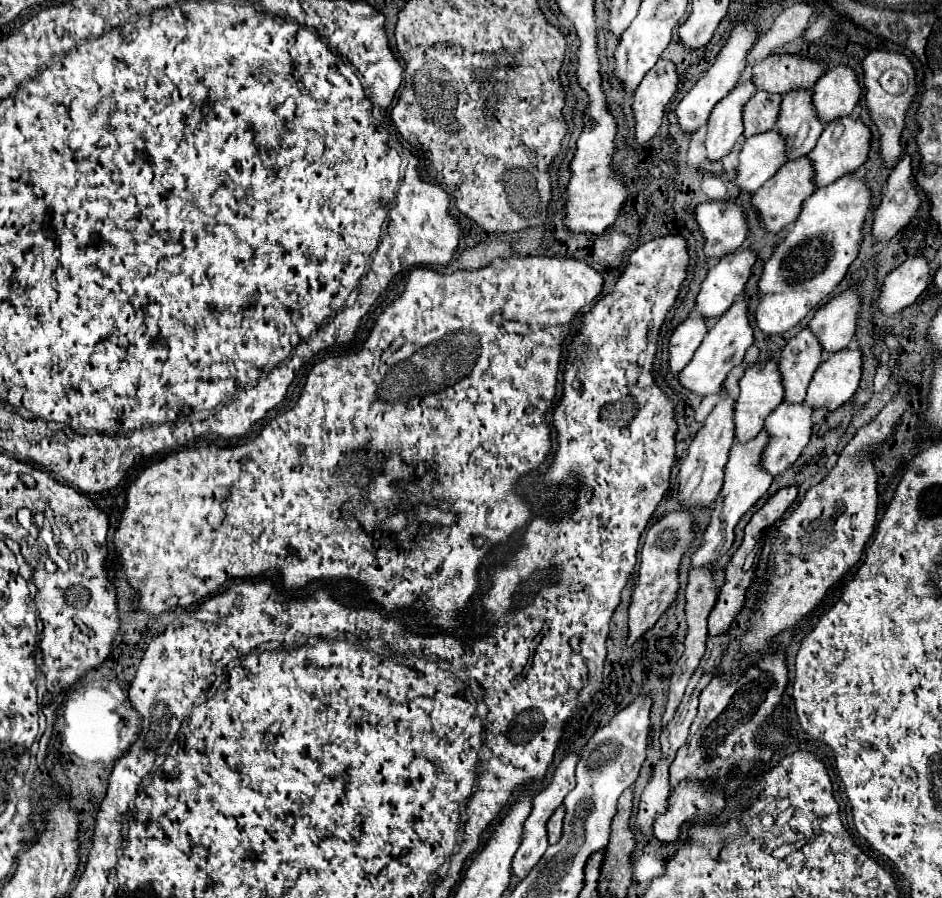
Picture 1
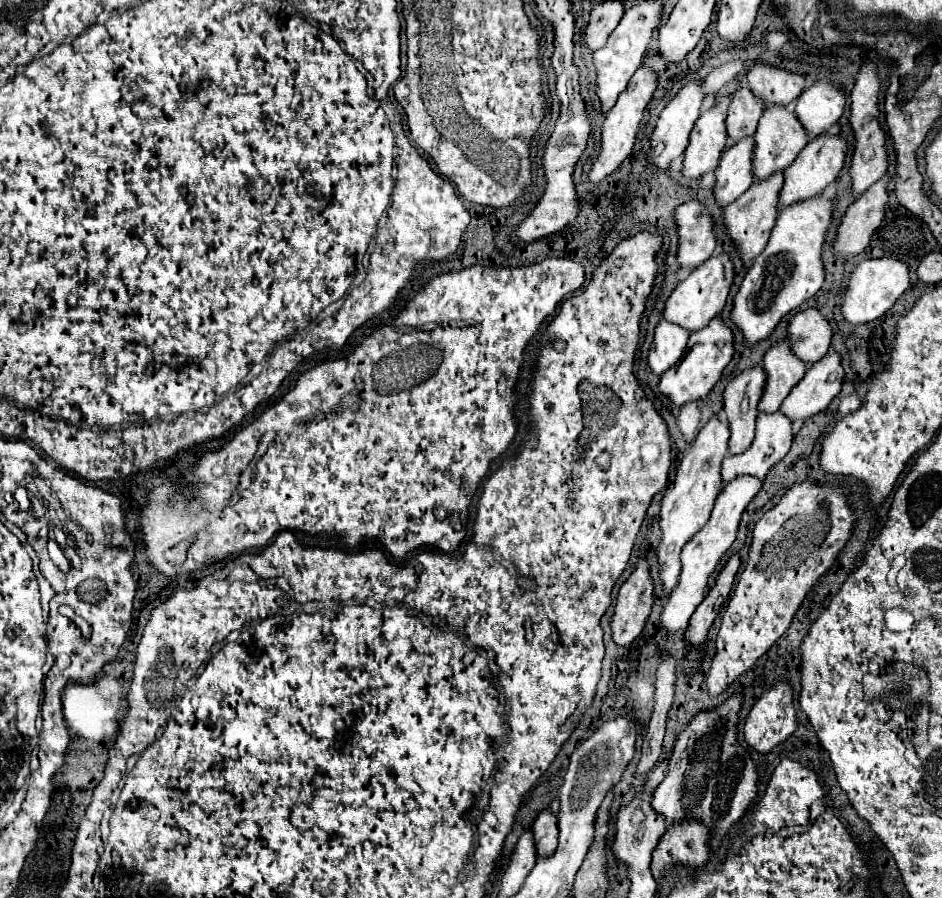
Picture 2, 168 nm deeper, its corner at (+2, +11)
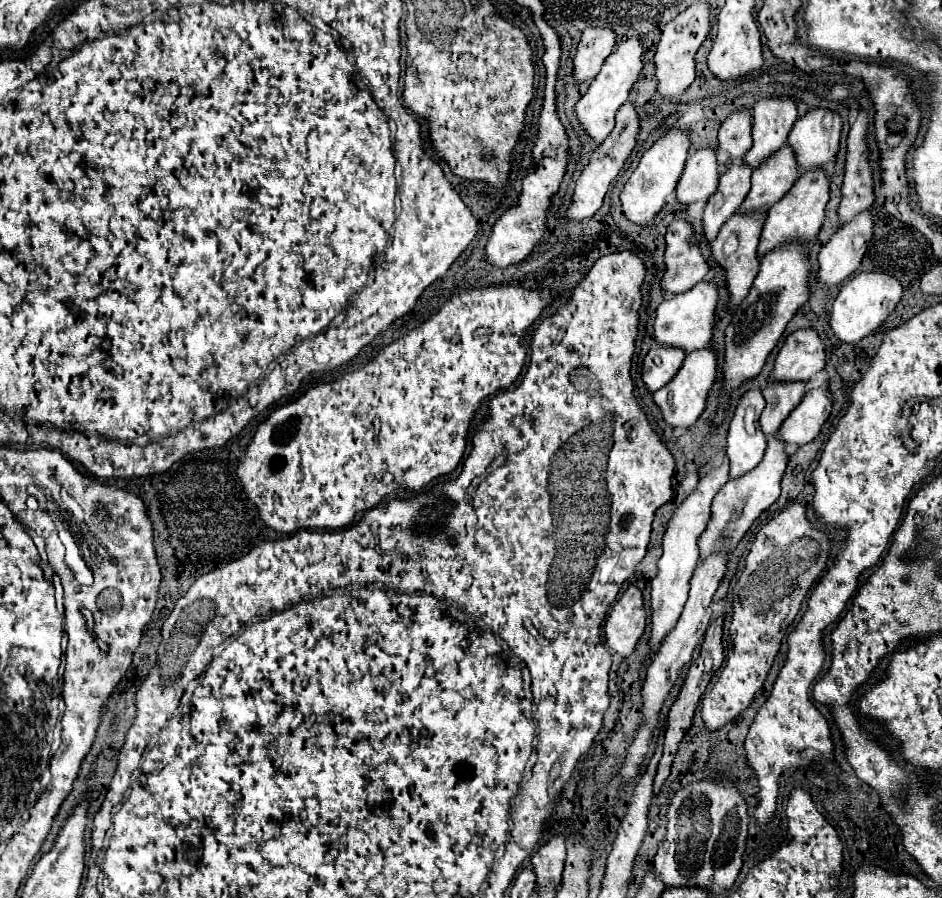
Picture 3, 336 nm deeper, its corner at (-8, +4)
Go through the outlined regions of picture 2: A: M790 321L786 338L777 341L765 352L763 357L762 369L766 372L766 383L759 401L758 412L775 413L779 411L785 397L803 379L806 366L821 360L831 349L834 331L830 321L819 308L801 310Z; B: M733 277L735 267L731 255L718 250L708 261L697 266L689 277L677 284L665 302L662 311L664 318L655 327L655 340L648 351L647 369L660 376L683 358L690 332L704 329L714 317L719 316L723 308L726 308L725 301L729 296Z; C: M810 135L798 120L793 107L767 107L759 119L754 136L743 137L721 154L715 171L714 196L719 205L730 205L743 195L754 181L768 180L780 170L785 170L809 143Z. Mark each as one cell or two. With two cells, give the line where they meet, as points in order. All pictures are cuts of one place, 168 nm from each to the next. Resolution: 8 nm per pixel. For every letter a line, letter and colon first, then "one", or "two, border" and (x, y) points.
A: two, border (786, 338), (791, 342), (792, 350), (806, 365)
B: two, border (663, 318), (679, 324), (689, 332)
C: two, border (754, 136), (752, 155), (754, 180)

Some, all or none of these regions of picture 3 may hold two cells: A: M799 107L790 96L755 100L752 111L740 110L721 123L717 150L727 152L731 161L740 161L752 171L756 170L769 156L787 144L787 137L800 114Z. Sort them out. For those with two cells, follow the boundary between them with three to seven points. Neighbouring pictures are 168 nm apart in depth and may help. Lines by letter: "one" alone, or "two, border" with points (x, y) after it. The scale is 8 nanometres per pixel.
A: two, border (752, 111), (751, 145), (740, 157), (740, 160)

